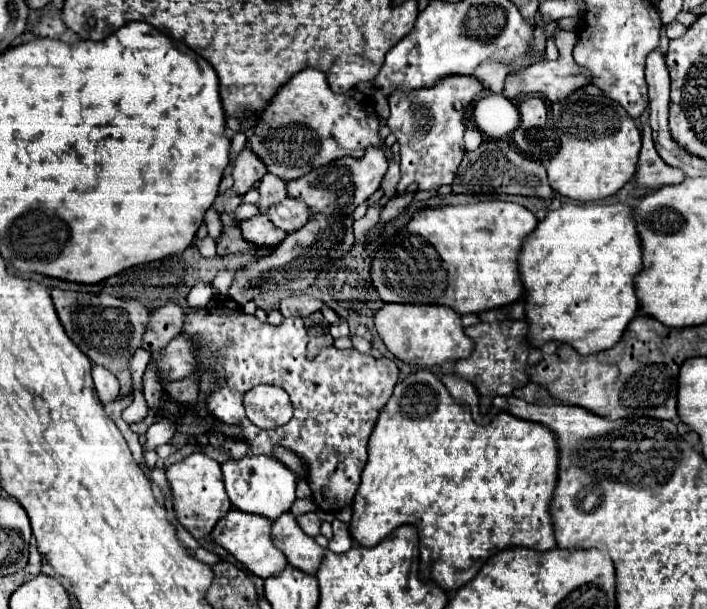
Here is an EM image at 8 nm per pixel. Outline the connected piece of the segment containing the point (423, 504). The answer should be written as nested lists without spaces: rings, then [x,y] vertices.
[[[420,370],[416,374],[406,376],[402,382],[396,384],[394,394],[390,396],[388,404],[382,408],[378,422],[374,426],[374,432],[370,436],[368,442],[368,462],[364,466],[362,472],[362,484],[358,488],[358,494],[354,498],[352,504],[352,522],[350,522],[350,532],[352,538],[358,540],[358,544],[362,546],[376,546],[378,542],[382,542],[386,538],[386,534],[390,534],[402,524],[416,524],[418,532],[420,532],[420,574],[426,580],[434,580],[436,584],[440,584],[444,590],[454,592],[460,586],[464,586],[466,582],[470,582],[480,566],[496,552],[504,550],[504,548],[514,548],[514,546],[524,546],[524,548],[534,548],[534,550],[550,550],[556,548],[556,538],[554,538],[554,526],[552,526],[552,518],[550,518],[550,502],[554,496],[554,488],[558,484],[558,442],[556,442],[556,434],[552,434],[552,430],[544,428],[544,424],[538,422],[522,422],[520,418],[508,414],[508,412],[500,412],[488,424],[488,426],[480,426],[472,420],[470,410],[466,410],[466,406],[454,402],[450,398],[450,394],[446,394],[446,386],[440,382],[438,376],[434,376],[428,370]]]

